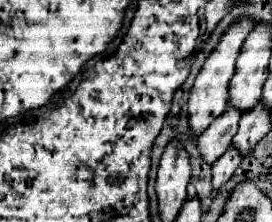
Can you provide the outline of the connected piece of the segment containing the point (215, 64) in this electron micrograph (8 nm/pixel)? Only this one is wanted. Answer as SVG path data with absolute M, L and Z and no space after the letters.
M239 18L235 24L231 24L231 28L221 36L217 48L213 54L207 56L205 64L203 64L203 70L199 72L193 88L191 88L191 96L189 96L189 110L187 110L187 116L189 116L189 136L191 138L197 138L201 136L209 124L221 116L225 110L227 110L227 84L233 76L233 66L235 66L235 56L239 56L239 48L243 44L243 40L247 38L247 34L251 32L251 28L255 26L253 20L249 18Z

